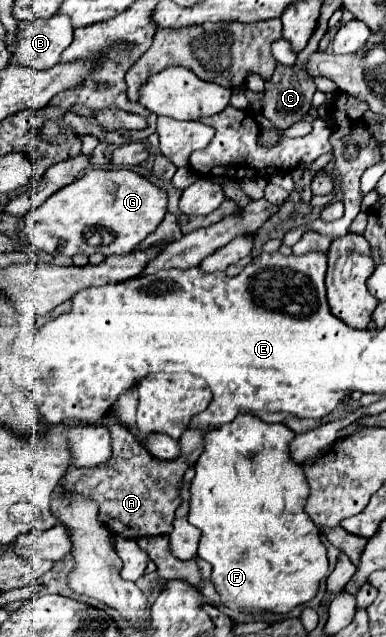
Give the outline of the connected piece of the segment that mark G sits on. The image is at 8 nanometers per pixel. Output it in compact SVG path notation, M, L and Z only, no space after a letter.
M89 170L79 180L71 182L69 186L55 192L47 202L29 210L19 222L19 236L25 244L33 246L35 250L43 250L47 254L65 254L73 258L75 254L91 256L95 252L103 256L111 254L129 254L137 244L141 244L155 228L161 224L167 212L167 194L153 186L149 180L139 176L133 170Z

